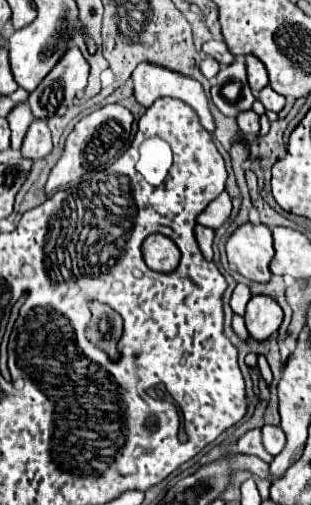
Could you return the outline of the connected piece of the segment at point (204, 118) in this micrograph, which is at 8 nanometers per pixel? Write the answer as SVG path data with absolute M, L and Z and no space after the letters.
M141 62L133 70L133 82L135 82L135 98L147 108L151 106L157 98L169 96L183 100L189 104L197 116L203 128L209 132L215 130L209 106L207 106L207 96L197 80L191 76L183 76L179 72L171 72L165 66L153 64L153 62Z

